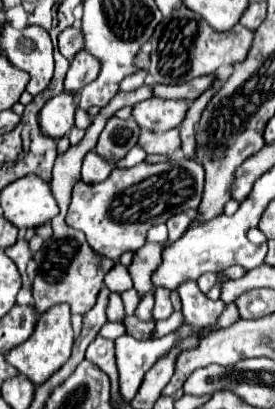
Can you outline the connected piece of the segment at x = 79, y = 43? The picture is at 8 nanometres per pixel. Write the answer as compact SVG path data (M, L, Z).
M66 28L58 38L58 48L64 58L72 60L84 48L84 36L78 28Z

